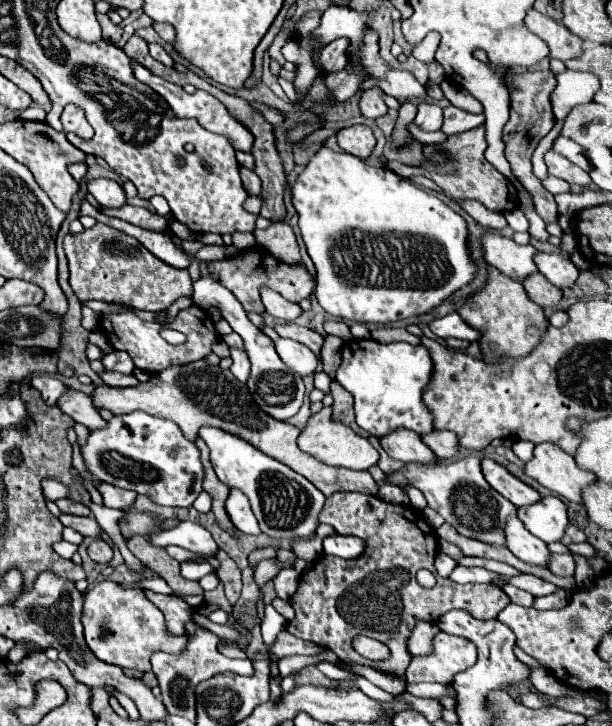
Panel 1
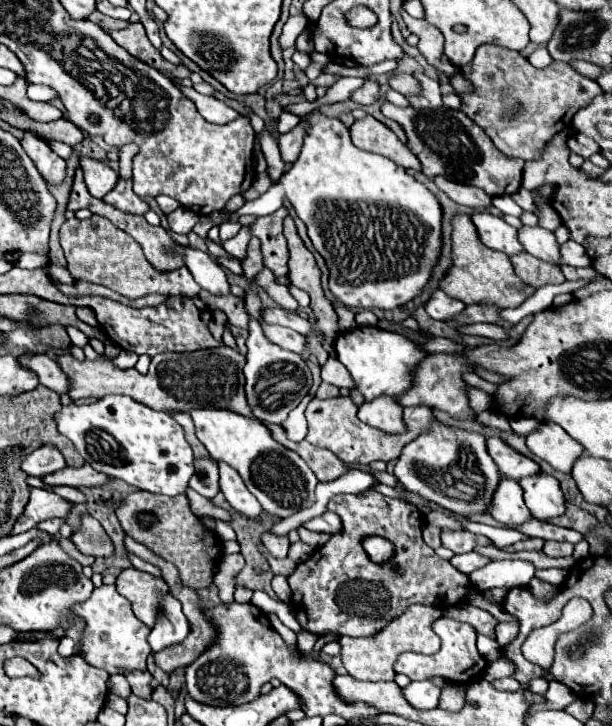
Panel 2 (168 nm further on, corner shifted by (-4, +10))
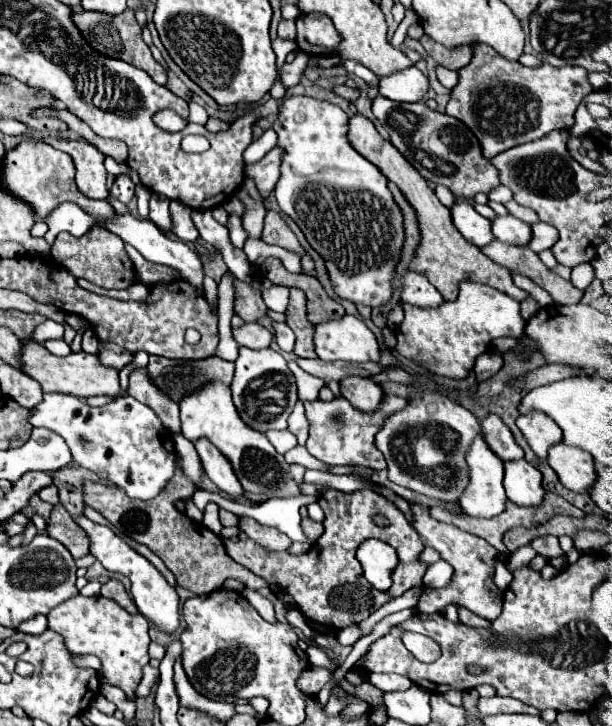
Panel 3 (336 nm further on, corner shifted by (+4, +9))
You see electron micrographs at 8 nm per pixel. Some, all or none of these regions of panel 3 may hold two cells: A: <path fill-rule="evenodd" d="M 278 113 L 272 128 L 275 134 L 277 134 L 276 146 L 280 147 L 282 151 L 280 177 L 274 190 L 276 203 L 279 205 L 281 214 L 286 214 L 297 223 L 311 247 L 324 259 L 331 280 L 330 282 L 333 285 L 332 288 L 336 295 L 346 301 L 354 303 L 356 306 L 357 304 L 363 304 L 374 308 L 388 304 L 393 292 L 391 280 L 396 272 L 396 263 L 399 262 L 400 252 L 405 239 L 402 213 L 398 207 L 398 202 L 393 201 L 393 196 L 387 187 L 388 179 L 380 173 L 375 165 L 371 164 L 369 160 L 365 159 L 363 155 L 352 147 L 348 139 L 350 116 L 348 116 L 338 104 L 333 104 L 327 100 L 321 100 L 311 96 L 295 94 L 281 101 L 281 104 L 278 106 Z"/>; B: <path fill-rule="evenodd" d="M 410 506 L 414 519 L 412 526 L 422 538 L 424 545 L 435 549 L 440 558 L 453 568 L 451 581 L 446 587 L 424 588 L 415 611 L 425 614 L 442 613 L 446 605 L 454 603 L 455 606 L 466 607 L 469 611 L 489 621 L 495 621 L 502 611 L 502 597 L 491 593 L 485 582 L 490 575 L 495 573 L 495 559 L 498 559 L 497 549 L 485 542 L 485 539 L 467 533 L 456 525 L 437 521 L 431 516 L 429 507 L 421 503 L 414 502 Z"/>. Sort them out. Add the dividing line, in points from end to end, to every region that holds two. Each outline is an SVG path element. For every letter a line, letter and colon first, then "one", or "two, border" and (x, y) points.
A: one
B: one

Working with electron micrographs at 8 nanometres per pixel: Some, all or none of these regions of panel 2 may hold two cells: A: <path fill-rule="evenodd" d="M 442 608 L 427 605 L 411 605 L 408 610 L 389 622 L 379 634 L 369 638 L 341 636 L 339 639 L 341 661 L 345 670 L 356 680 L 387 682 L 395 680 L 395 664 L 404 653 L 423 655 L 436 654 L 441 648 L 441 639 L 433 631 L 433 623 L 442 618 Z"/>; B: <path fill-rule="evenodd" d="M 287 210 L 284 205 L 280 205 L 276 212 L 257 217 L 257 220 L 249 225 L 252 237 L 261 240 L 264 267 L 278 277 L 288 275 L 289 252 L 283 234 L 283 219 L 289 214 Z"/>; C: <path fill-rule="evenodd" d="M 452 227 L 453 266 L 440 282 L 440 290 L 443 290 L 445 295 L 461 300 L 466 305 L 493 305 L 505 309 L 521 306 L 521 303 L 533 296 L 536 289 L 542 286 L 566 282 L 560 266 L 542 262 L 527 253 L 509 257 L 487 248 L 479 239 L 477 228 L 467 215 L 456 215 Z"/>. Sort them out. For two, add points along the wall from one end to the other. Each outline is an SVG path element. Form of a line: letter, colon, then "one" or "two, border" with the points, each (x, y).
A: one
B: one
C: two, border (510, 257), (510, 263), (514, 271), (527, 283), (536, 288)

